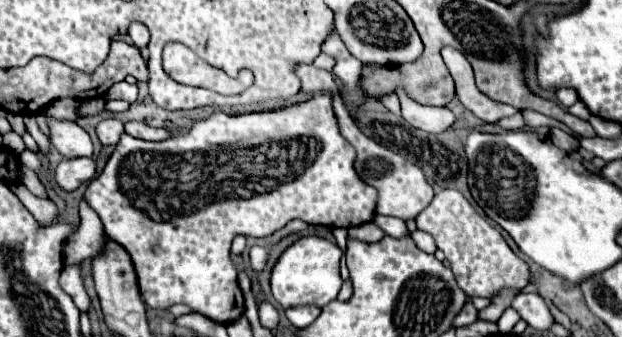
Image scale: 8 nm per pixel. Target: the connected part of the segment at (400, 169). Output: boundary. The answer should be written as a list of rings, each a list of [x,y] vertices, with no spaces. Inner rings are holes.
[[[333,92],[333,110],[337,114],[339,120],[339,128],[341,134],[355,146],[357,150],[357,160],[355,160],[355,170],[359,172],[359,176],[377,188],[379,192],[379,200],[377,200],[377,214],[385,214],[385,216],[395,216],[401,220],[415,220],[417,214],[421,210],[425,210],[425,206],[433,200],[433,188],[431,184],[425,180],[423,172],[419,166],[407,162],[401,154],[391,152],[389,148],[373,142],[371,138],[367,138],[351,120],[339,92]]]

